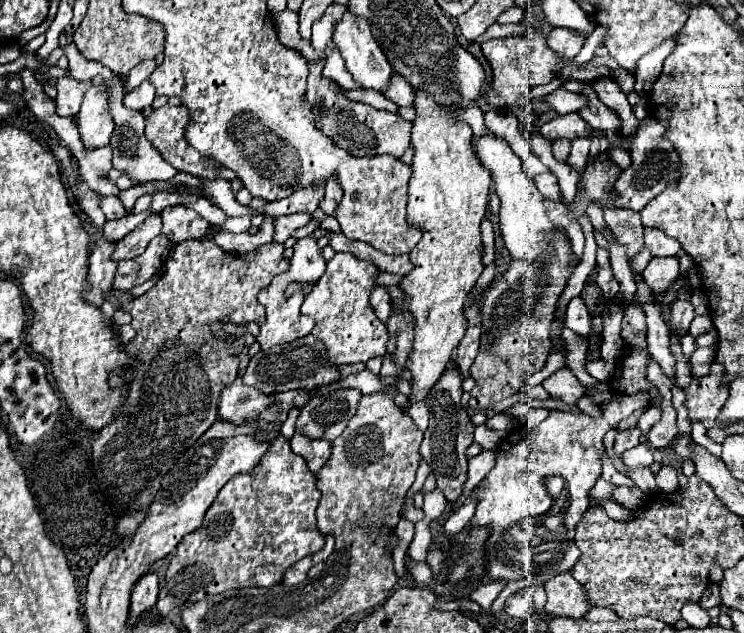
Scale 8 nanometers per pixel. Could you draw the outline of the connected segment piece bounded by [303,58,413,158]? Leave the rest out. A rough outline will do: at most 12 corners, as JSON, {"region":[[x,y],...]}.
{"region":[[307,60],[315,126],[351,156],[401,158],[411,122],[351,102]]}

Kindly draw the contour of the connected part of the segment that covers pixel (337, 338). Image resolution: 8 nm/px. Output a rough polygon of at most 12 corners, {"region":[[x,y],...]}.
{"region":[[335,254],[305,298],[329,364],[387,354],[377,266]]}

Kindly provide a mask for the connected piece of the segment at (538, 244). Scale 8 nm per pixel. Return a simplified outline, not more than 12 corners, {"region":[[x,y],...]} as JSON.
{"region":[[491,130],[473,136],[493,176],[513,258],[533,260],[553,230],[521,158]]}

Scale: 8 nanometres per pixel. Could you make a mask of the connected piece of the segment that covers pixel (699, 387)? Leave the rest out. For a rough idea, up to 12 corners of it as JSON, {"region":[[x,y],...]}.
{"region":[[713,362],[709,376],[685,388],[689,420],[715,424],[727,400],[723,368]]}

